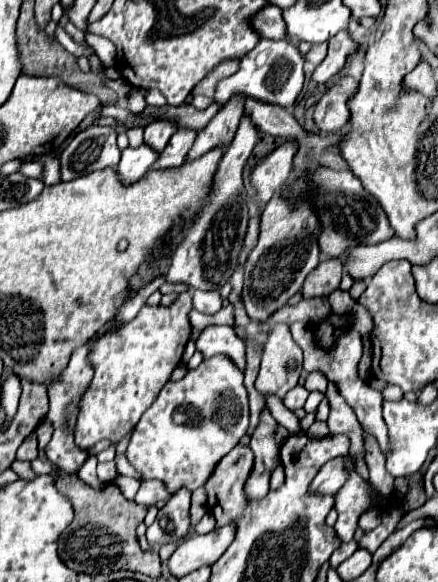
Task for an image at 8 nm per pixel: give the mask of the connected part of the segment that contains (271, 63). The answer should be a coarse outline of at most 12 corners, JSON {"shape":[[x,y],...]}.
{"shape":[[260,40],[238,72],[234,94],[288,108],[304,84],[302,54],[288,40]]}

